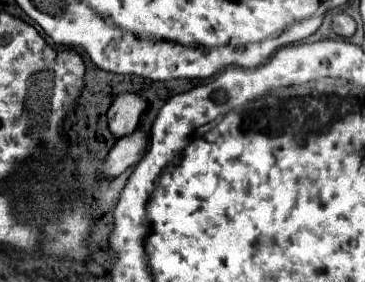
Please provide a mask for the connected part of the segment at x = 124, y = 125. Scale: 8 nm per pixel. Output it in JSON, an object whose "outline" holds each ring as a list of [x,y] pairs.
{"outline":[[[123,93],[117,95],[111,109],[107,111],[109,131],[115,139],[133,133],[139,125],[139,119],[147,107],[147,101],[137,93]]]}

